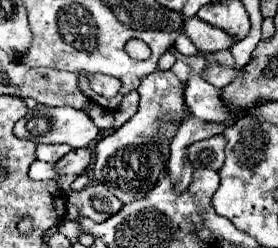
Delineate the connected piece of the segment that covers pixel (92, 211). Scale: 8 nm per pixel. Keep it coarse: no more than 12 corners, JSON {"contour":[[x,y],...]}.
{"contour":[[104,184],[67,193],[67,201],[95,222],[105,222],[121,202]]}

